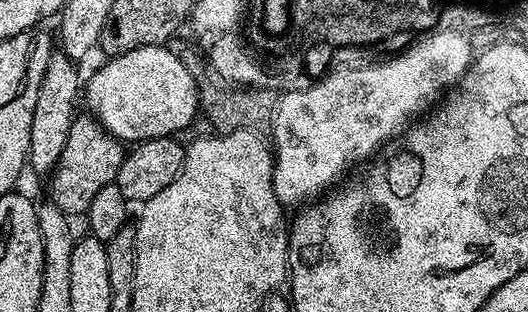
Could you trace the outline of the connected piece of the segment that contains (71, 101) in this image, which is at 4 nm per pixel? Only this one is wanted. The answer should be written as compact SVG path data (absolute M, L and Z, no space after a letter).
M54 52L47 60L47 70L39 84L39 96L35 100L35 112L31 116L31 144L28 165L37 174L48 175L63 154L63 144L67 144L69 129L75 117L73 105L79 102L79 91L83 78L77 75L78 63L67 55Z

